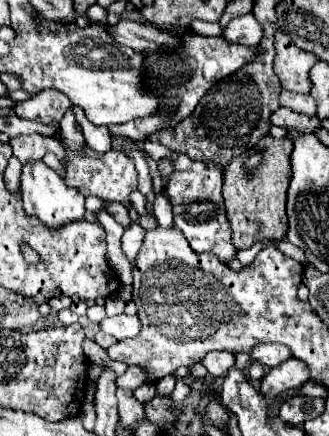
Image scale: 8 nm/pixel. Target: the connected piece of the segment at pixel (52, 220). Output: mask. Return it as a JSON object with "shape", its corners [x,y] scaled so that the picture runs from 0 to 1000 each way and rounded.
{"shape":[[[128,367],[109,372],[79,372],[67,381],[67,404],[61,404],[61,436],[67,436],[67,463],[73,463],[73,482],[85,495],[109,495],[122,500],[146,523],[176,523],[201,509],[225,509],[225,505],[255,505],[255,450],[243,450],[243,440],[231,440],[225,431],[207,431],[188,413],[182,399],[170,399],[152,381],[140,381]]]}

